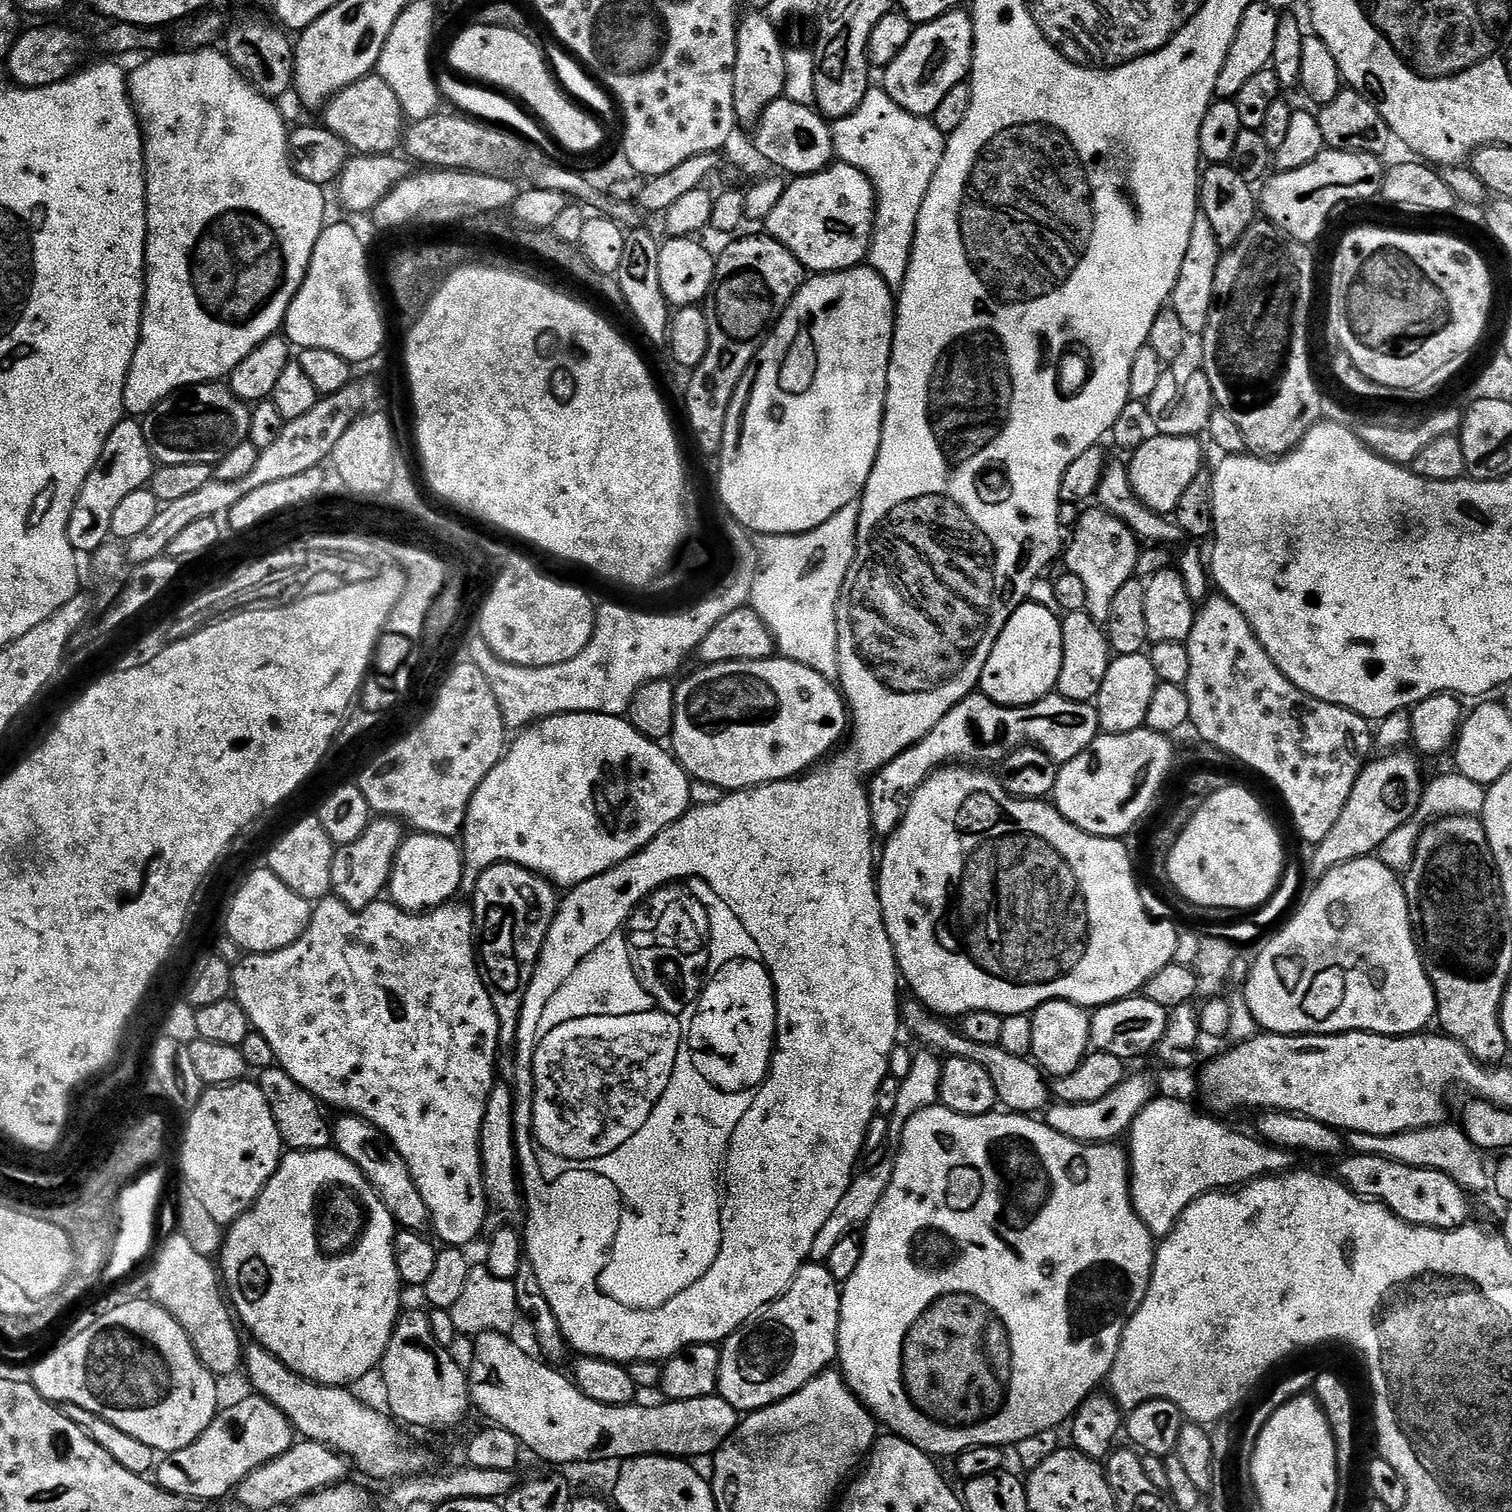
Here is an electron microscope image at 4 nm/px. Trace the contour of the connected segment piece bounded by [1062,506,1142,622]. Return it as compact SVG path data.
M1093 507L1093 512L1084 512L1076 529L1072 532L1072 541L1067 541L1062 552L1062 560L1077 577L1079 584L1086 586L1086 594L1082 597L1083 611L1098 622L1107 622L1110 618L1110 605L1118 589L1136 576L1136 563L1142 551L1141 541L1118 518L1114 518L1103 508Z

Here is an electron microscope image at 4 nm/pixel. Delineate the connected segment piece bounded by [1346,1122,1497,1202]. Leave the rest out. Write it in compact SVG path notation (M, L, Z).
M1445 1122L1434 1127L1419 1128L1418 1131L1400 1132L1398 1135L1390 1136L1351 1132L1347 1135L1346 1142L1349 1149L1357 1155L1374 1154L1415 1168L1438 1169L1439 1172L1454 1178L1467 1193L1482 1194L1488 1196L1492 1202L1497 1201L1497 1187L1494 1185L1493 1173L1489 1167L1487 1170L1481 1151L1474 1147L1459 1125L1450 1126L1450 1124Z

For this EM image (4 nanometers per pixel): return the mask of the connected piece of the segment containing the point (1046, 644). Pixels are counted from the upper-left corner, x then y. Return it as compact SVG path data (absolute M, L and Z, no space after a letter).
M1025 602L1010 614L1002 634L998 634L998 642L990 650L990 658L986 658L986 666L980 675L979 691L988 696L995 704L1007 708L1021 708L1033 704L1046 696L1053 695L1058 674L1062 670L1062 630L1061 617L1047 609L1046 606Z

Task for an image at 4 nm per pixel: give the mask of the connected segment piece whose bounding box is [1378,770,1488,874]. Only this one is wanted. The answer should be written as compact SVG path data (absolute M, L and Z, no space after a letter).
M1449 770L1445 776L1436 776L1432 781L1429 779L1423 785L1417 812L1413 814L1412 819L1399 826L1398 830L1395 830L1390 837L1382 842L1378 851L1378 859L1394 873L1407 873L1412 860L1416 857L1416 844L1420 841L1420 833L1424 831L1427 825L1434 820L1441 820L1444 816L1479 817L1483 813L1487 797L1488 793L1485 785L1478 782L1470 782L1470 778L1466 778L1455 770Z

